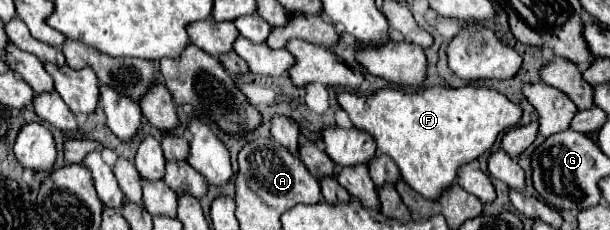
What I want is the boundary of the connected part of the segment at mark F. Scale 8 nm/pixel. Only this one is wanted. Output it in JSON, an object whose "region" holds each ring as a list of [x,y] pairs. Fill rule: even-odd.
{"region":[[[464,86],[464,88],[422,88],[420,92],[414,88],[382,88],[372,96],[356,96],[350,92],[342,92],[338,96],[340,106],[344,106],[346,114],[350,116],[352,124],[362,132],[370,134],[376,142],[380,154],[390,156],[396,166],[400,168],[402,180],[408,182],[418,194],[428,200],[438,200],[458,178],[458,170],[464,164],[478,160],[484,152],[488,152],[496,138],[506,130],[518,126],[522,118],[522,108],[510,102],[506,96],[498,94],[496,90],[482,88],[482,86]]]}

